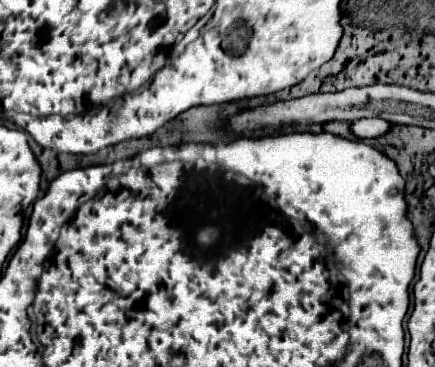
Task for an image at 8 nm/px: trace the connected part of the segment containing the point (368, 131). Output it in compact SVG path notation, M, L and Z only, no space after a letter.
M379 117L375 119L359 119L351 125L351 131L359 137L359 139L367 139L367 137L379 137L383 133L387 133L387 129L391 129L393 123L383 121Z

